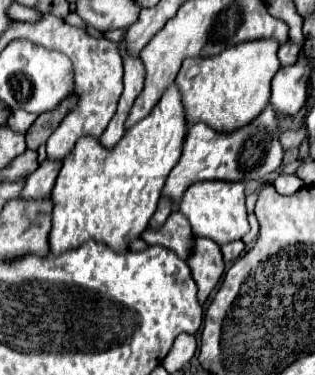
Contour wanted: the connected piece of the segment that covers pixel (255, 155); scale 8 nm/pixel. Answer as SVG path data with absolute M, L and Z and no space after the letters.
M267 106L247 126L243 126L241 130L233 130L231 134L217 134L209 126L203 126L203 122L191 126L183 144L183 156L179 164L171 170L163 188L163 196L169 196L171 200L179 202L187 186L199 180L225 180L225 182L261 180L263 176L281 168L283 148L279 136L281 136L279 118L271 106Z

